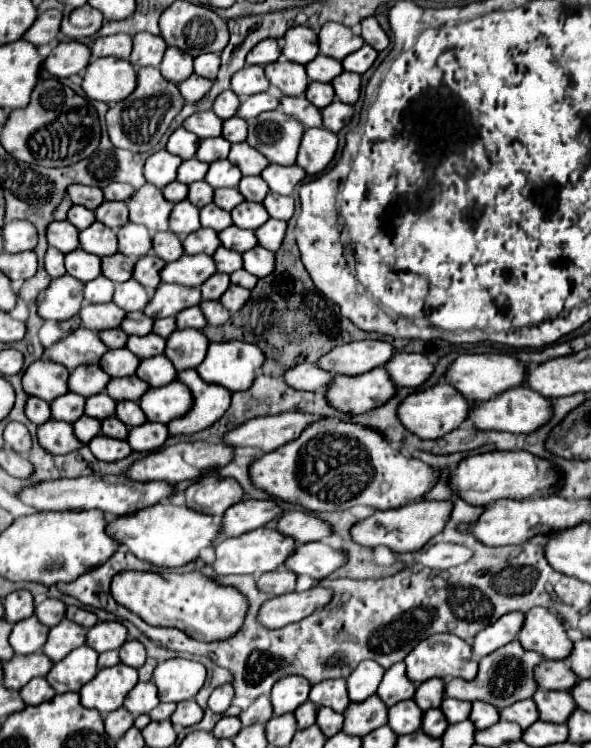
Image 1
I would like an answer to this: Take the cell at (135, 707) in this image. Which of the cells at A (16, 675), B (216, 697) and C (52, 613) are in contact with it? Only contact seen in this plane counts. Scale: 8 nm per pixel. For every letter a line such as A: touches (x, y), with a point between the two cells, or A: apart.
A: apart
B: apart
C: apart

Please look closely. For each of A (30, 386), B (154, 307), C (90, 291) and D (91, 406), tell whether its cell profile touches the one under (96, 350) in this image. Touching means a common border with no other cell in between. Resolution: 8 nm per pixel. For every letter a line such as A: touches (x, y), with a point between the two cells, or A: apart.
A: touches (57, 363)
B: apart
C: apart
D: apart

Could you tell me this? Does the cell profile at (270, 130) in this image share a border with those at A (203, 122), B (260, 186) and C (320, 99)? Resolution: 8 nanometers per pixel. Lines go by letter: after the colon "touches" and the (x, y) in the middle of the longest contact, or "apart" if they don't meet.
A: apart
B: apart
C: apart

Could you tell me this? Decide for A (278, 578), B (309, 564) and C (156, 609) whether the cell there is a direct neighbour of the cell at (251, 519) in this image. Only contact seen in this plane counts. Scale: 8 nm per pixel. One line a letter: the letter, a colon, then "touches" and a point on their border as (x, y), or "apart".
A: apart
B: apart
C: apart

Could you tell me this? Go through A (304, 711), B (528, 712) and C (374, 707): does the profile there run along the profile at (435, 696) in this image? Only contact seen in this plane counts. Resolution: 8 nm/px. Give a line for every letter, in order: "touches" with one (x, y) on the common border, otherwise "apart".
A: apart
B: apart
C: apart

